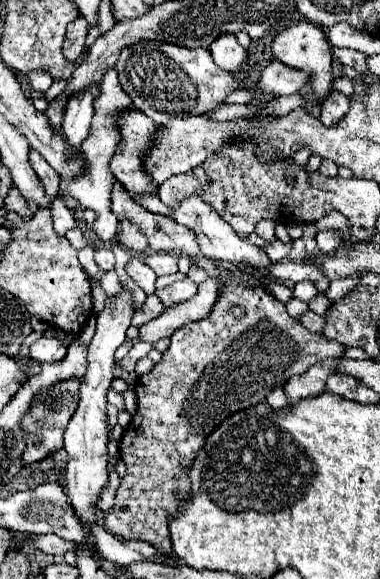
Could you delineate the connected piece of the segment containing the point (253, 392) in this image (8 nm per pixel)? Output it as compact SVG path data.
M116 177L112 183L110 201L112 201L112 213L118 219L128 219L130 223L134 223L146 235L148 245L154 251L164 251L164 253L180 251L174 255L192 257L196 265L200 265L200 269L204 269L210 277L216 277L220 281L218 301L214 303L210 315L174 331L170 347L162 353L162 361L156 363L152 371L148 371L136 381L138 407L130 425L124 431L124 437L120 439L120 457L126 463L126 477L122 477L120 481L114 507L108 513L104 513L104 527L116 537L146 541L158 551L170 551L168 517L176 513L182 499L188 499L190 485L186 471L188 465L192 463L192 457L196 455L196 449L204 445L204 437L208 437L208 433L212 433L212 429L232 413L262 403L266 395L272 393L272 389L284 385L292 375L304 373L308 367L312 367L322 359L342 357L344 347L336 341L328 341L324 335L304 329L300 321L292 319L286 313L286 305L280 303L274 295L270 295L264 287L252 283L254 279L248 273L224 269L216 261L208 259L200 251L196 233L192 233L184 225L178 225L174 219L166 215L144 209L130 197L130 193Z

